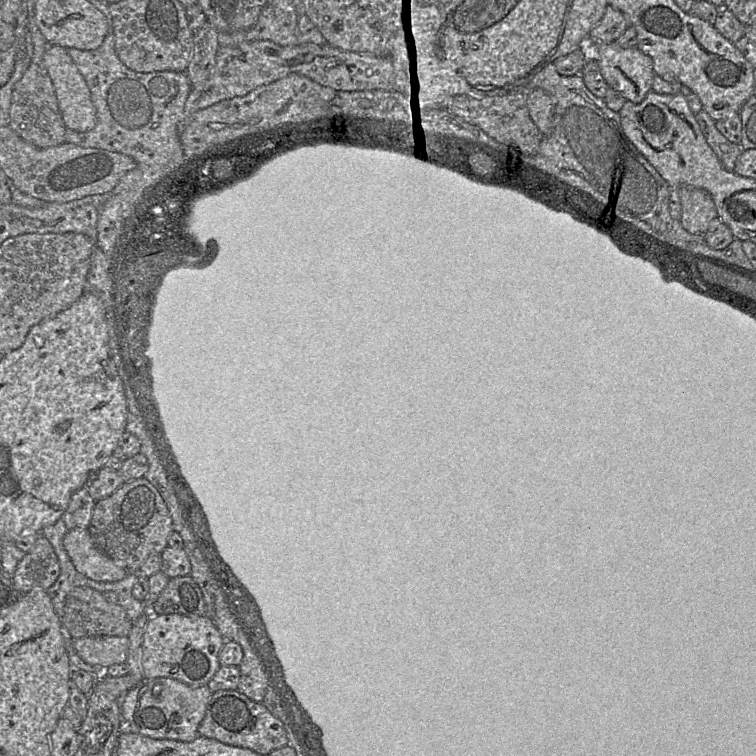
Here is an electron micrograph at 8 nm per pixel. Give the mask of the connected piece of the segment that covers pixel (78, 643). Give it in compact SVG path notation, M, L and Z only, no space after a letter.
M128 636L82 637L73 639L72 644L84 662L98 669L107 669L127 660Z

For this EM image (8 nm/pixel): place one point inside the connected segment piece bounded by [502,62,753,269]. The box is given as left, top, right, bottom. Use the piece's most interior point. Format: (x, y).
(586, 147)

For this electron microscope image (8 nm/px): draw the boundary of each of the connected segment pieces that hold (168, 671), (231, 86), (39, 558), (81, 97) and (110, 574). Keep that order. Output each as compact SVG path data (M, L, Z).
M180 614L158 615L148 620L141 644L144 679L172 678L192 687L206 686L219 667L219 652L225 639L207 616L188 617Z
M257 40L237 45L219 46L214 69L209 78L191 89L185 108L189 117L219 101L243 96L252 90L290 73L341 91L395 91L396 75L389 57L344 51L328 44L306 43L280 46L272 41Z
M40 533L34 547L18 563L12 576L17 591L27 593L35 588L47 590L60 573L58 558L52 545Z
M49 45L43 55L43 62L53 83L58 105L66 128L76 132L87 132L96 125L96 109L91 100L87 83L67 49L58 45Z
M87 528L68 530L63 538L63 546L75 569L91 580L117 582L128 574L96 547Z

